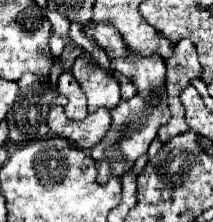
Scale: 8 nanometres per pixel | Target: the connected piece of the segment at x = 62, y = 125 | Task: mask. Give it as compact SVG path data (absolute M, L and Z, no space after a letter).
M52 106L48 114L50 132L68 140L72 146L80 150L90 150L98 144L110 128L110 112L100 108L94 114L88 114L84 120L68 120L62 106Z

